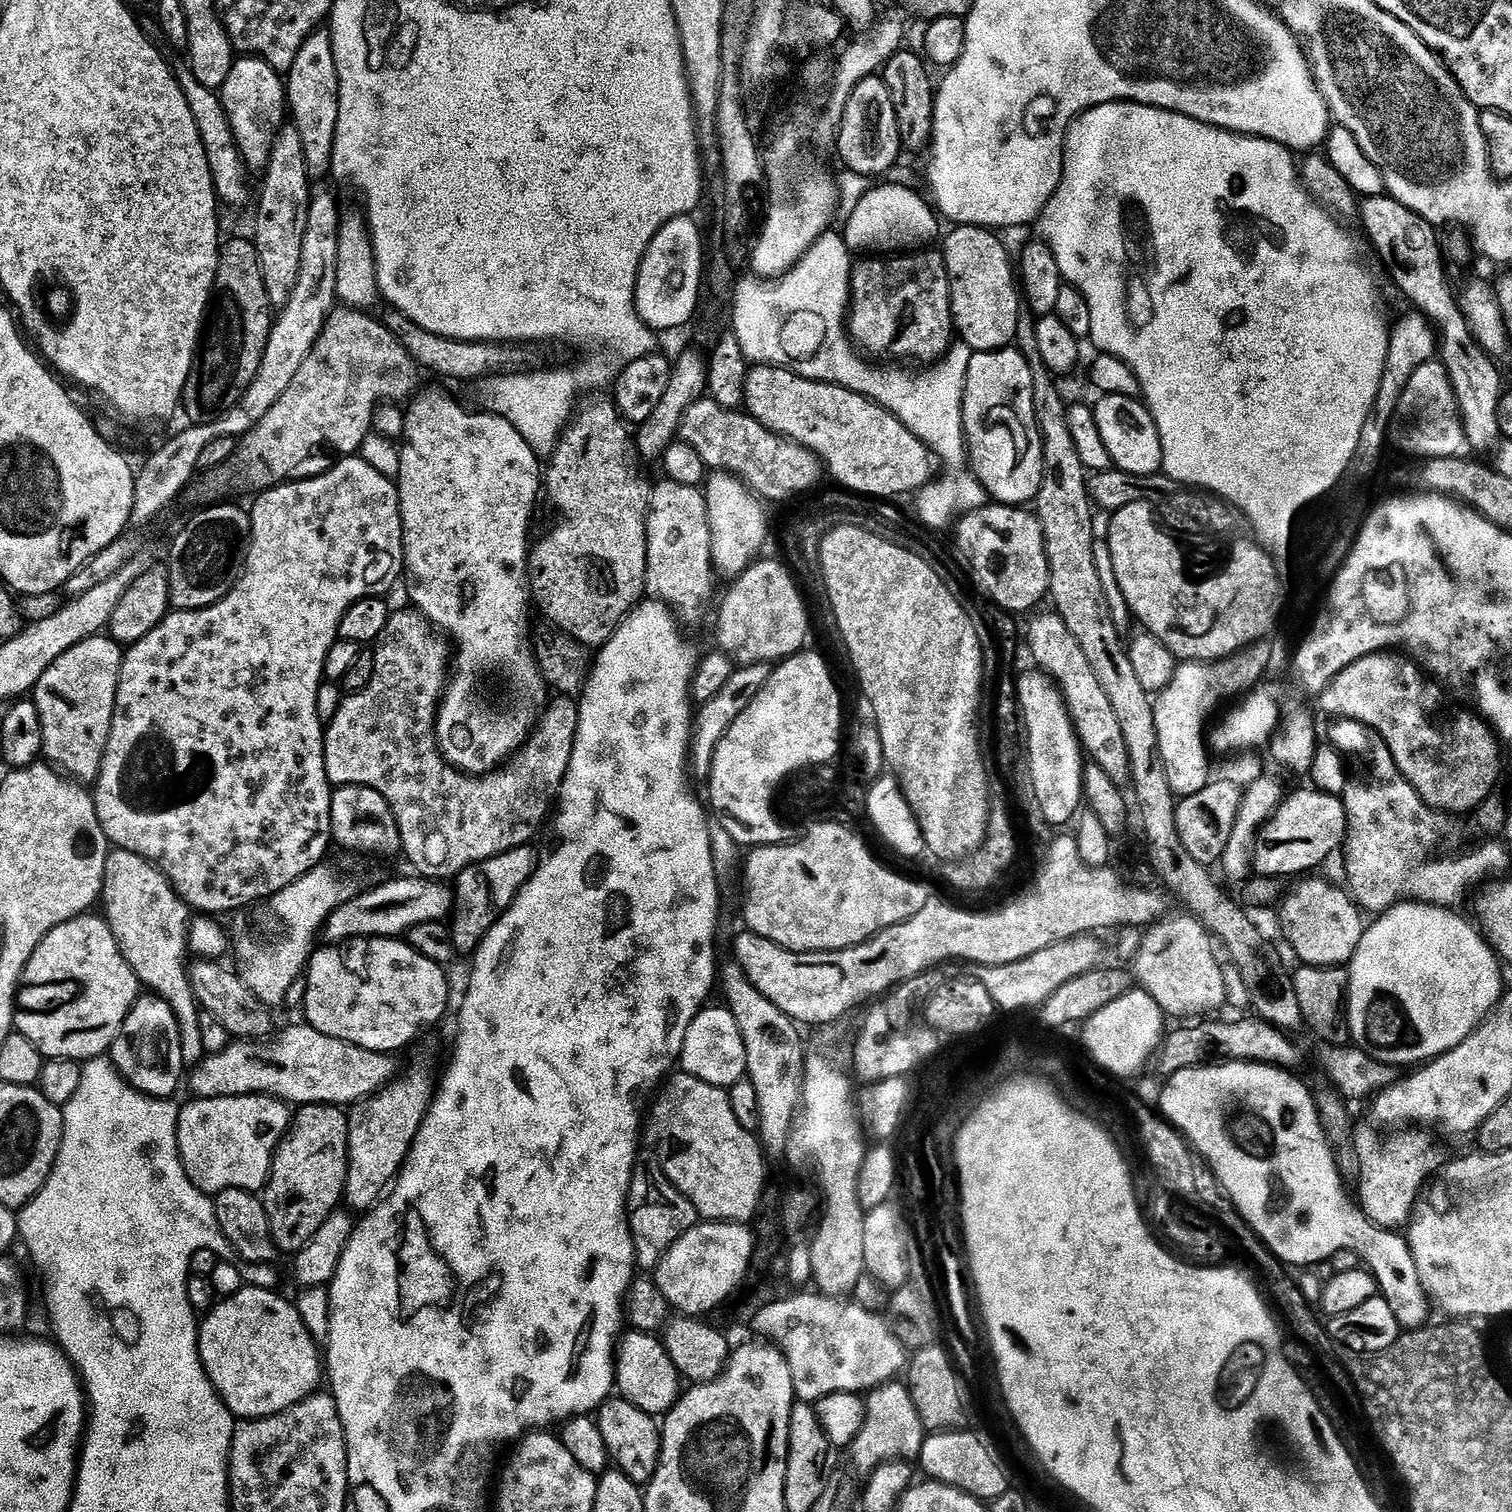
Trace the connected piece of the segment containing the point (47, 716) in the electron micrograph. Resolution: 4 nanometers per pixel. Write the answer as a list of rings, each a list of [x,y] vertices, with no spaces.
[[[101,634],[66,650],[42,674],[34,689],[34,703],[42,718],[44,731],[43,755],[57,769],[77,781],[94,782],[100,777],[100,767],[116,713],[116,695],[120,689],[123,665],[121,645]]]

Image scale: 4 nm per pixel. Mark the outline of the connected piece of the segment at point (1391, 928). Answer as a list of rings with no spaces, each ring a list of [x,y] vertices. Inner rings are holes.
[[[1401,902],[1389,908],[1387,912],[1379,913],[1376,920],[1367,925],[1364,936],[1358,942],[1358,950],[1353,954],[1348,970],[1348,999],[1346,1001],[1346,1023],[1350,1029],[1351,1039],[1355,1046],[1360,1048],[1370,1058],[1378,1062],[1390,1063],[1397,1066],[1412,1064],[1420,1066],[1429,1060],[1451,1052],[1462,1043],[1475,1028],[1480,1027],[1482,1021],[1495,1009],[1500,1002],[1502,987],[1500,988],[1501,961],[1498,959],[1493,947],[1475,927],[1471,928],[1455,911],[1438,908],[1435,904],[1422,904],[1419,902]]]

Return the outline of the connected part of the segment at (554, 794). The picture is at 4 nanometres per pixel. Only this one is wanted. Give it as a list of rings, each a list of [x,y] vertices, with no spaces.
[[[419,610],[411,611],[393,611],[389,615],[386,630],[378,641],[376,673],[361,692],[341,702],[332,724],[330,720],[326,728],[324,757],[328,780],[334,786],[360,784],[383,794],[396,815],[403,847],[412,848],[408,860],[416,867],[413,869],[429,880],[444,882],[503,852],[533,843],[548,811],[550,816],[560,799],[560,788],[571,764],[580,710],[575,699],[553,699],[543,713],[538,735],[516,753],[511,761],[512,768],[484,775],[461,772],[444,759],[438,743],[438,709],[450,680],[448,648],[435,636],[432,621]]]

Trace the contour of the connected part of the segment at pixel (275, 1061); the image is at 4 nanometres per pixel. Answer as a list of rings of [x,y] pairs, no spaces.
[[[299,1022],[288,1028],[280,1037],[265,1039],[263,1042],[232,1042],[226,1050],[205,1055],[204,1061],[191,1069],[193,1097],[201,1100],[219,1096],[250,1096],[263,1094],[274,1096],[292,1106],[306,1104],[334,1104],[355,1106],[372,1093],[372,1052],[338,1038],[330,1038],[314,1030],[307,1022]]]

